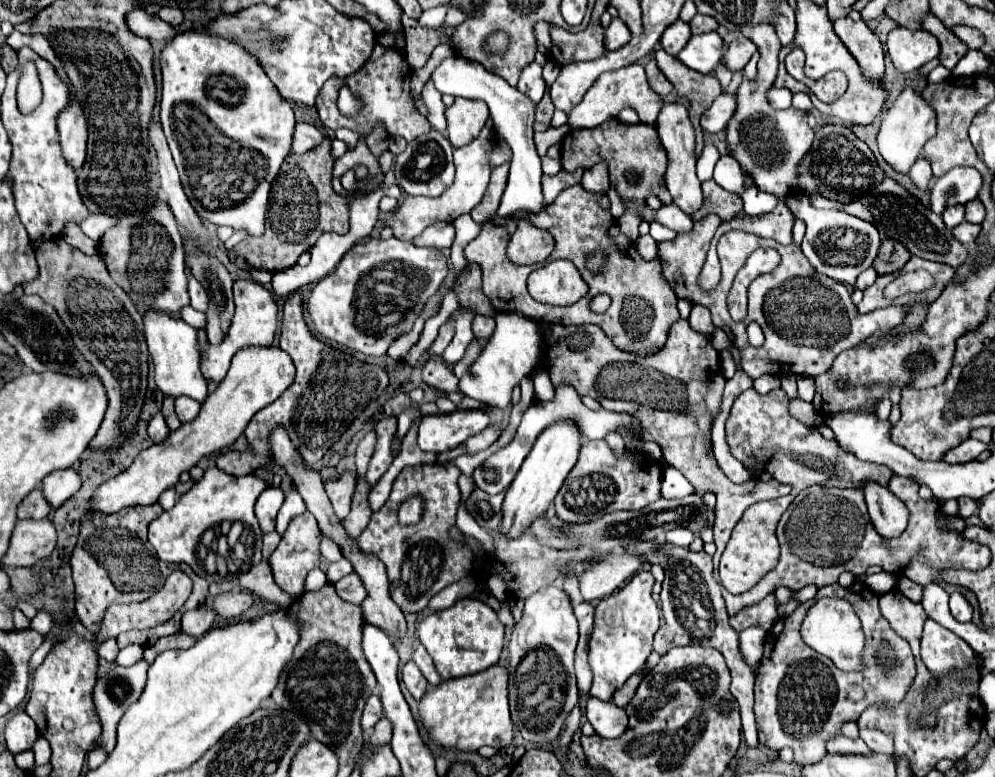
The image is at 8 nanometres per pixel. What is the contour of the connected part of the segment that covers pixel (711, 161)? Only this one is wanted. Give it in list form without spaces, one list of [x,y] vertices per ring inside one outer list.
[[[713,142],[705,144],[703,154],[701,154],[699,160],[697,160],[697,176],[699,176],[701,182],[713,178],[713,168],[715,168],[715,164],[717,164],[719,158],[721,158],[721,154],[719,154],[717,146],[715,146]]]

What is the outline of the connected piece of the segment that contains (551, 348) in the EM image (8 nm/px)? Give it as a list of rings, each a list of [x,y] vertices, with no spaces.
[[[677,320],[669,330],[665,346],[651,356],[637,356],[633,352],[619,350],[613,340],[593,324],[553,324],[551,332],[543,334],[539,368],[549,370],[553,386],[567,382],[577,390],[579,396],[591,396],[599,400],[605,410],[633,414],[641,426],[641,440],[653,440],[661,446],[661,464],[665,468],[677,468],[697,492],[705,492],[707,482],[707,490],[717,494],[713,526],[717,552],[713,556],[713,574],[718,582],[721,554],[741,514],[759,500],[789,494],[789,486],[777,480],[761,482],[751,478],[745,484],[733,484],[717,466],[711,446],[711,422],[723,402],[725,376],[721,372],[721,356],[713,348],[711,336],[695,332],[687,320]]]

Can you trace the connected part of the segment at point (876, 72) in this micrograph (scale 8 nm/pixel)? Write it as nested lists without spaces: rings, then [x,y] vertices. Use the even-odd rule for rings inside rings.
[[[849,16],[837,18],[833,26],[841,42],[845,42],[847,50],[855,56],[855,60],[863,68],[863,72],[873,80],[881,80],[885,64],[883,64],[883,48],[875,32],[869,30],[869,26],[863,20],[855,22]]]

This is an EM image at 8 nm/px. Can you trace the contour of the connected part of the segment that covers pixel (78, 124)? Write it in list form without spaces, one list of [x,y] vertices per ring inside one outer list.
[[[73,96],[73,102],[69,108],[65,108],[59,118],[57,118],[57,128],[59,128],[59,138],[61,138],[61,148],[63,156],[69,162],[73,170],[81,170],[85,164],[85,146],[87,146],[87,122],[83,116],[83,110]]]

